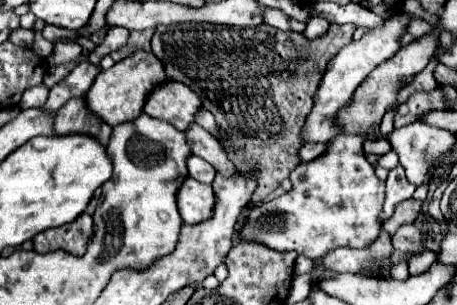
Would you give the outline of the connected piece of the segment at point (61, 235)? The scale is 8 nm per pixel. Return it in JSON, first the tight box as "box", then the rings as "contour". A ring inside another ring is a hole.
{"box":[33,212,93,254],"contour":[[[83,212],[79,218],[73,222],[59,226],[59,228],[49,228],[33,238],[33,250],[35,252],[53,252],[53,250],[67,250],[71,254],[83,254],[85,244],[89,236],[93,234],[93,220],[87,212]]]}

